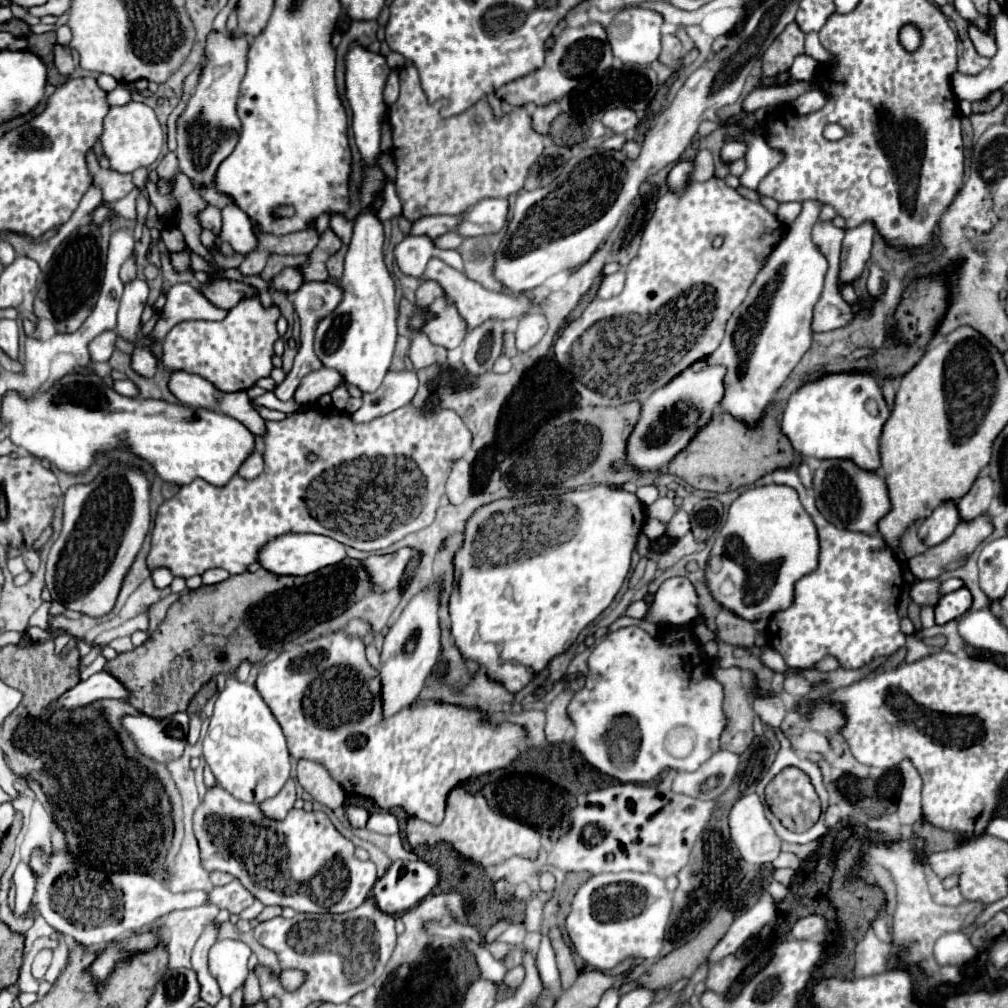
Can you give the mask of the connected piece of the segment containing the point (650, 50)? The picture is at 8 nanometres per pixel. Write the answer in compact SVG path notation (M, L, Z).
M632 6L620 10L610 26L608 42L616 58L626 64L650 64L660 56L662 14Z

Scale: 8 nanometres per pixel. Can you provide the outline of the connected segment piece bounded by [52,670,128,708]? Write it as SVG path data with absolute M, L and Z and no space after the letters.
M102 670L90 676L88 680L82 680L76 688L68 690L64 696L60 696L60 700L56 700L52 708L78 708L102 698L124 698L124 696L128 696L126 688L114 676Z

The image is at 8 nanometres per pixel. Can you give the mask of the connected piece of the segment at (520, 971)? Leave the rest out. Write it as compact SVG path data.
M518 964L518 966L514 966L514 968L510 968L510 970L506 972L502 984L510 986L510 988L516 988L522 980L524 980L524 968L522 968L522 964Z

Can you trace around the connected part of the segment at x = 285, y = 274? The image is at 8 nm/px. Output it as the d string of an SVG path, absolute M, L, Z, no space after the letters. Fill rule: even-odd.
M290 266L290 268L284 268L274 280L272 280L272 286L280 292L294 292L298 290L300 286L304 284L304 274L302 274L302 268L300 266Z

